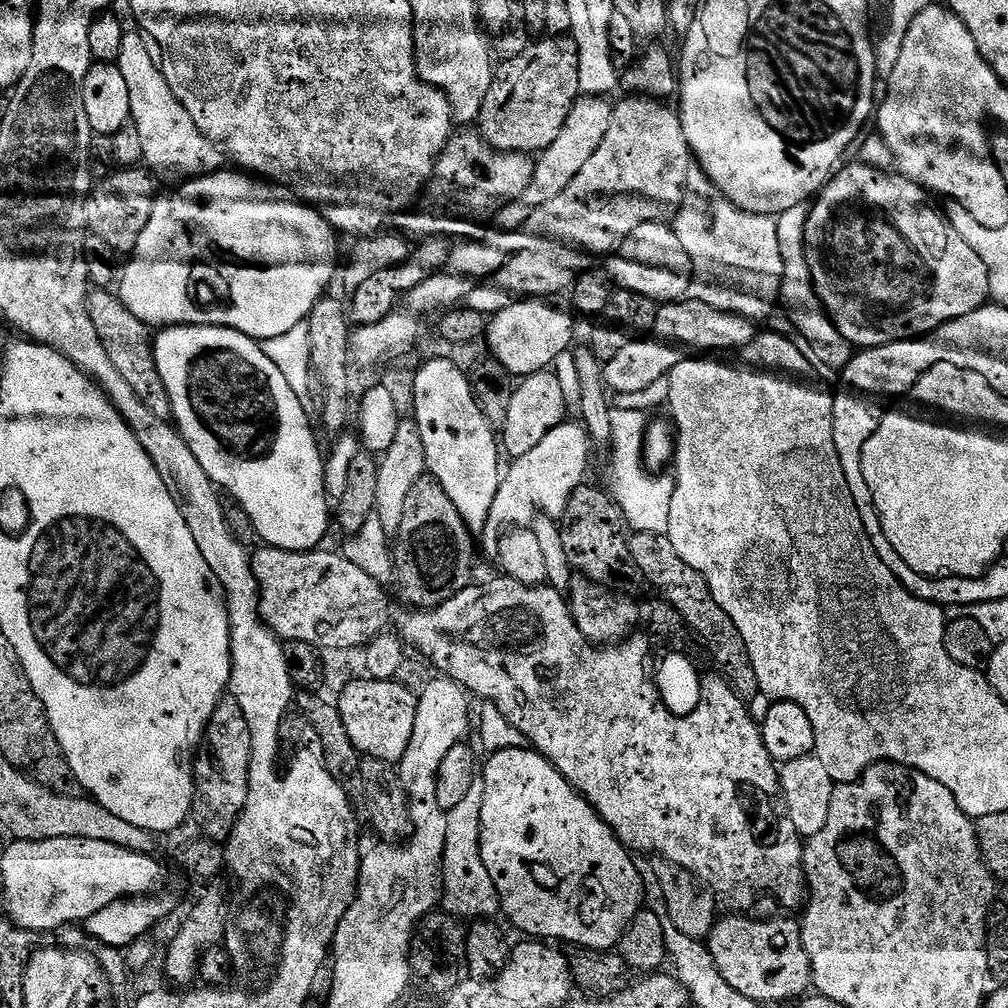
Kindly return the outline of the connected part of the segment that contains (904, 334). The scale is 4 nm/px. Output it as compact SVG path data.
M848 162L829 179L815 199L811 201L809 217L806 218L805 226L806 262L809 263L814 290L817 292L821 306L824 307L825 313L832 320L832 325L836 327L844 343L851 344L853 349L881 348L883 344L893 344L899 340L915 340L927 336L935 328L941 328L951 320L962 318L989 303L991 297L990 274L987 267L983 265L982 258L966 244L965 239L958 234L954 226L948 223L945 213L939 207L938 209L931 208L924 201L924 196L926 197L925 189L902 175L893 174L891 171L881 171L861 162Z

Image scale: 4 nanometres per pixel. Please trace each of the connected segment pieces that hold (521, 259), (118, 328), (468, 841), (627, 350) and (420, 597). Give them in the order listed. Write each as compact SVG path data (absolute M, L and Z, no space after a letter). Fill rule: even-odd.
M560 250L560 253L540 251L517 252L510 257L493 276L488 277L471 292L466 301L467 307L485 314L495 314L520 300L556 298L559 292L567 293L577 275L584 271L585 257L572 250Z
M103 290L89 291L88 313L90 320L94 322L94 330L98 330L98 338L102 338L102 346L106 346L106 355L109 356L110 362L114 362L118 374L122 374L122 378L130 382L134 394L142 398L143 404L149 410L154 410L158 418L168 420L172 414L172 403L162 374L158 372L156 365L153 329L138 318L134 318L134 314L130 314L130 310L120 300L119 295Z
M481 783L472 784L466 797L462 798L453 810L445 813L446 842L440 871L442 908L447 914L460 920L493 919L501 911L500 895L481 854L481 814L484 793L485 788Z
M691 298L679 302L668 302L657 311L656 324L649 335L632 340L621 352L614 354L604 364L604 382L613 393L646 390L658 379L667 377L684 360L699 357L701 354L724 354L727 348L742 350L758 335L753 321L732 316L729 312L714 310L706 302Z
M425 475L406 497L402 526L394 533L392 575L400 600L412 610L437 608L463 588L469 587L472 576L473 535L462 522L446 490L433 476Z

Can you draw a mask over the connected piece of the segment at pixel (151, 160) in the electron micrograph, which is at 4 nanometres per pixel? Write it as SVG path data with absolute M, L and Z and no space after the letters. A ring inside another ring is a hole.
M127 32L122 42L122 53L117 60L117 68L122 70L122 78L130 89L130 106L132 122L138 126L145 165L159 178L170 182L176 176L180 182L187 182L197 176L210 176L225 167L226 153L219 144L206 138L198 126L194 126L194 118L178 102L178 98L170 90L163 69L150 52L151 45L139 32Z

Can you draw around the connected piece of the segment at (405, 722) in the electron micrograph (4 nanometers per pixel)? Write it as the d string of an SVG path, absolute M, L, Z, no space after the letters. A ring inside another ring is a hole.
M371 678L345 683L339 710L346 726L346 734L350 734L350 742L354 742L361 757L395 765L406 754L406 746L410 746L410 736L414 731L418 696L415 691L412 693L398 683L395 679Z

